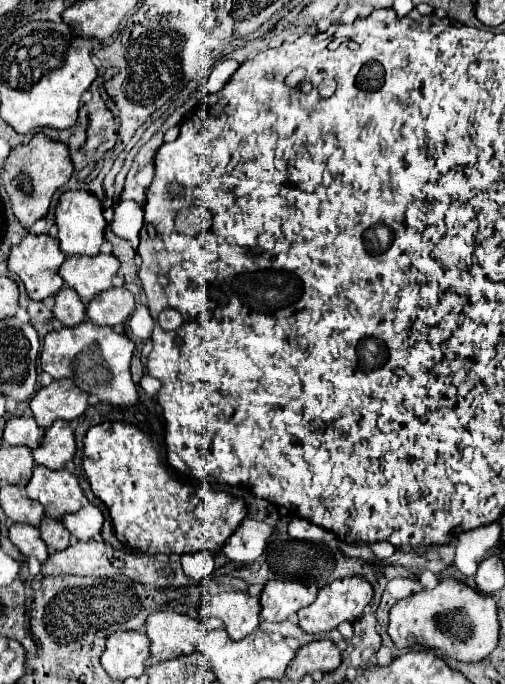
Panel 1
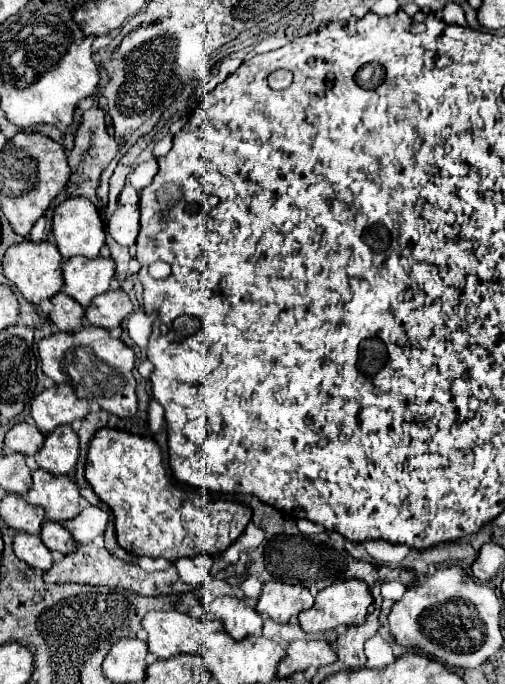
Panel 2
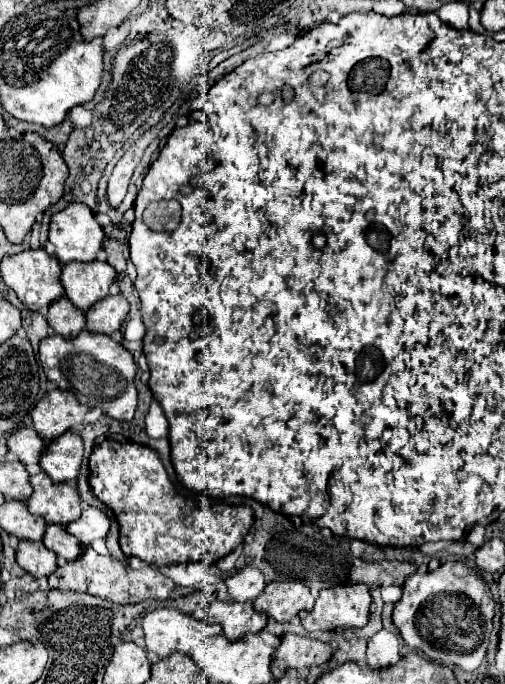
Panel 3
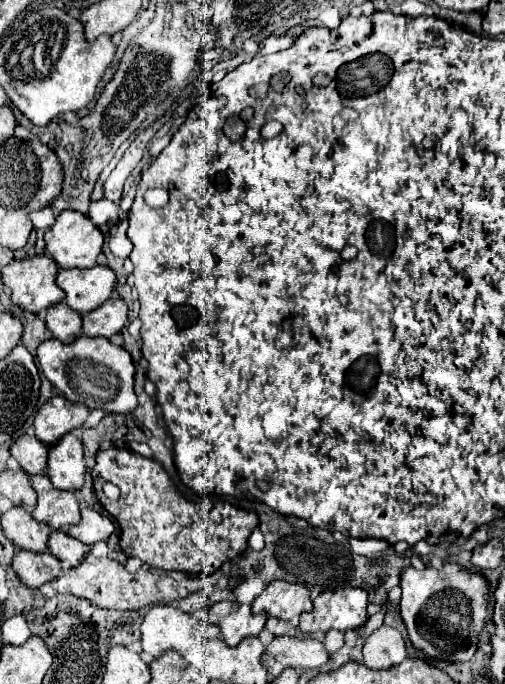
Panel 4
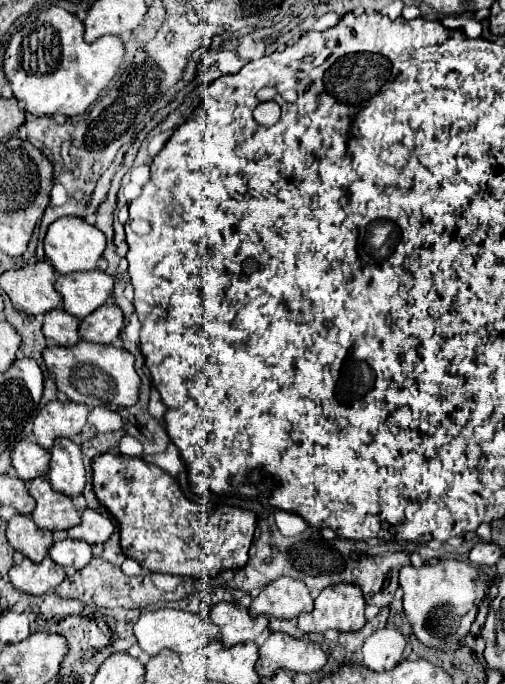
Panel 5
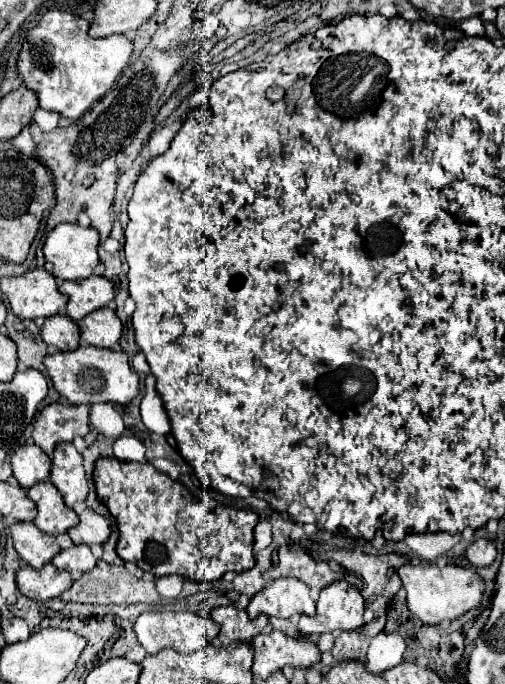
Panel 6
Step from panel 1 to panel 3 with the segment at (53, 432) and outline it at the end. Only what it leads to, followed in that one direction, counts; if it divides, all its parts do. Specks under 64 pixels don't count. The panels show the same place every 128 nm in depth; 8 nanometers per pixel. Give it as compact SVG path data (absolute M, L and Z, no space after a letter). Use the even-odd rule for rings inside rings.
M68 430L48 444L40 458L40 466L56 484L74 482L80 474L82 456L84 456L82 438L76 432Z

